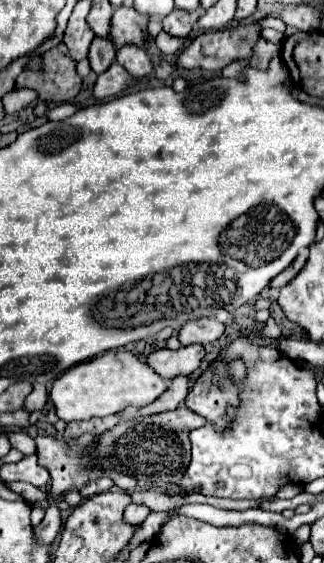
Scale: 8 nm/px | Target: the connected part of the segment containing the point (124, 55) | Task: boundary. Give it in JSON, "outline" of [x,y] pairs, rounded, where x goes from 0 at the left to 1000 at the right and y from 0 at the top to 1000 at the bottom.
{"outline":[[[386,80],[380,87],[367,87],[361,112],[398,126],[404,140],[448,140],[472,130],[466,101],[454,98],[448,87],[417,83],[417,80]]]}

